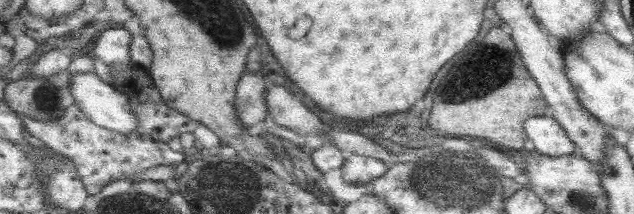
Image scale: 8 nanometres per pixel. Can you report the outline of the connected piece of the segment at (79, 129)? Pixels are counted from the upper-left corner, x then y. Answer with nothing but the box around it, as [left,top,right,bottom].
[23,103,185,195]

